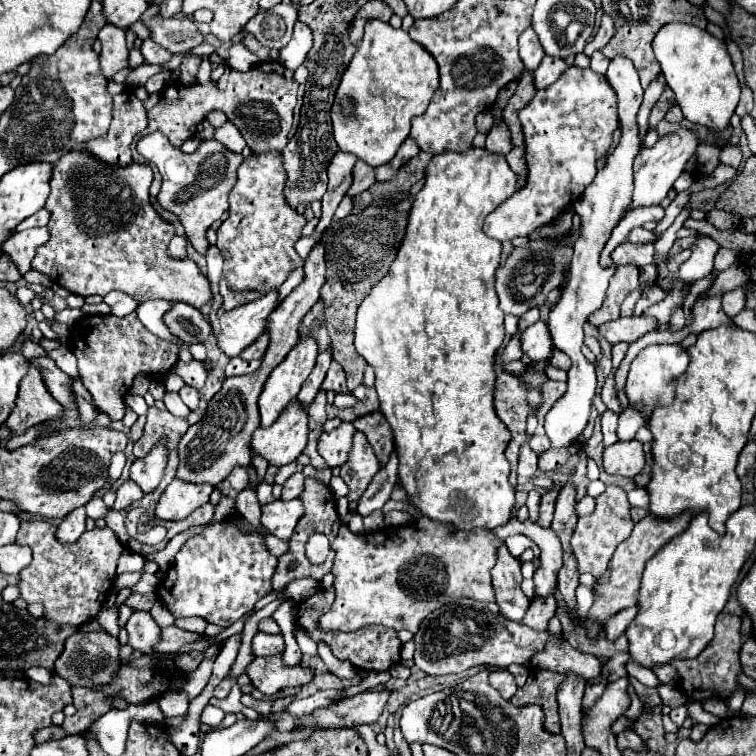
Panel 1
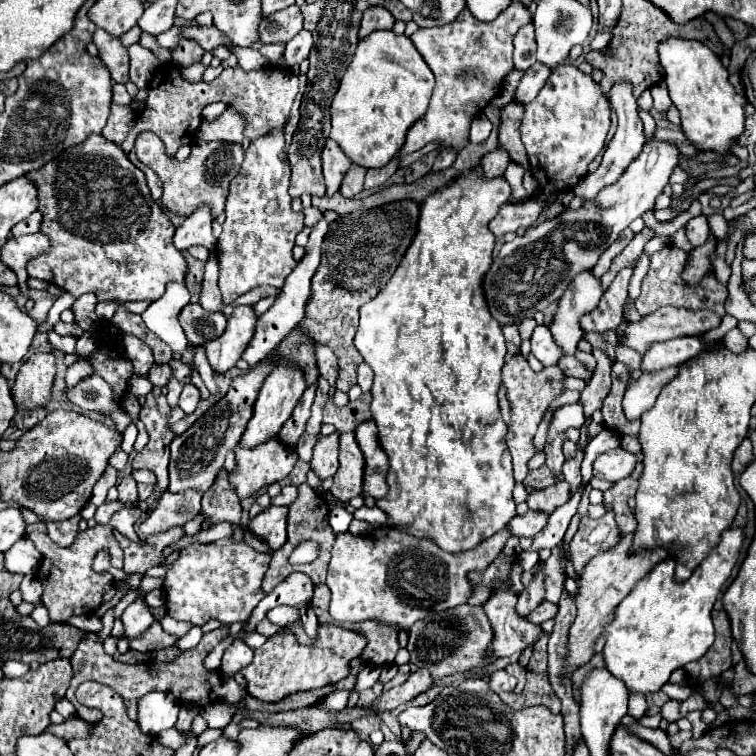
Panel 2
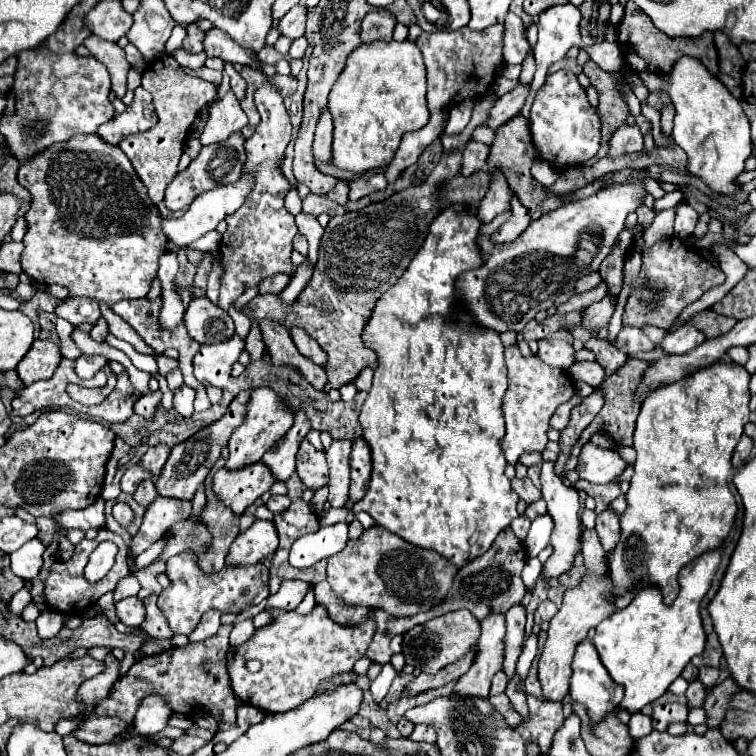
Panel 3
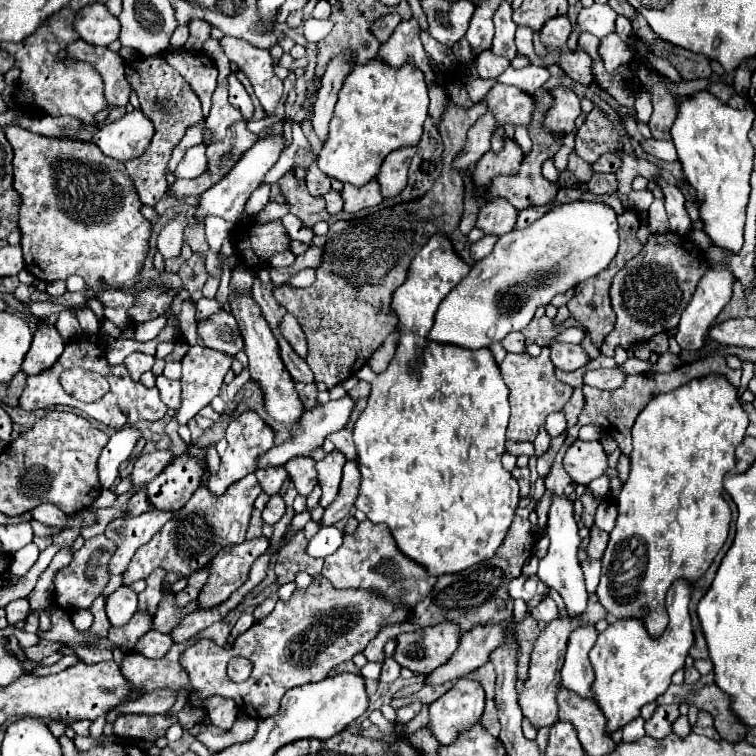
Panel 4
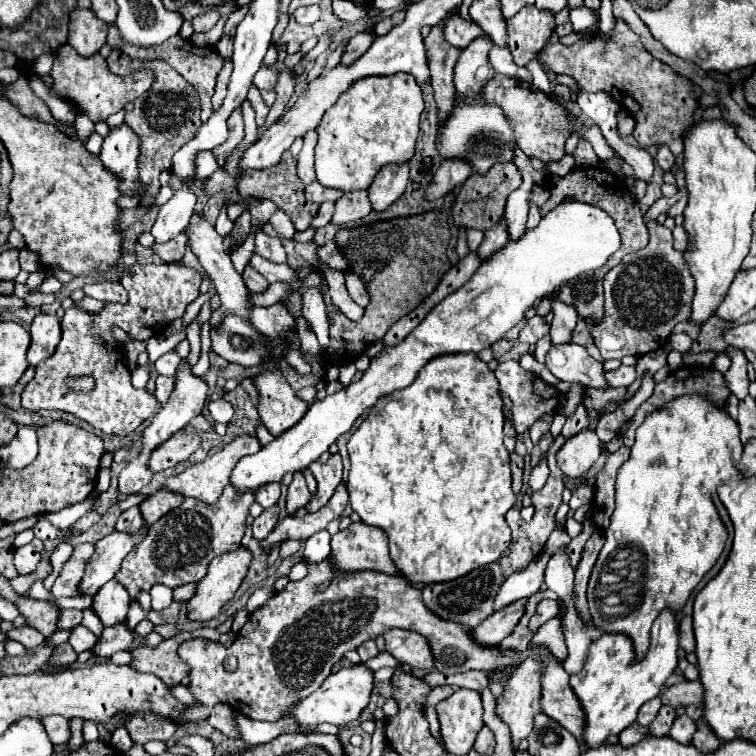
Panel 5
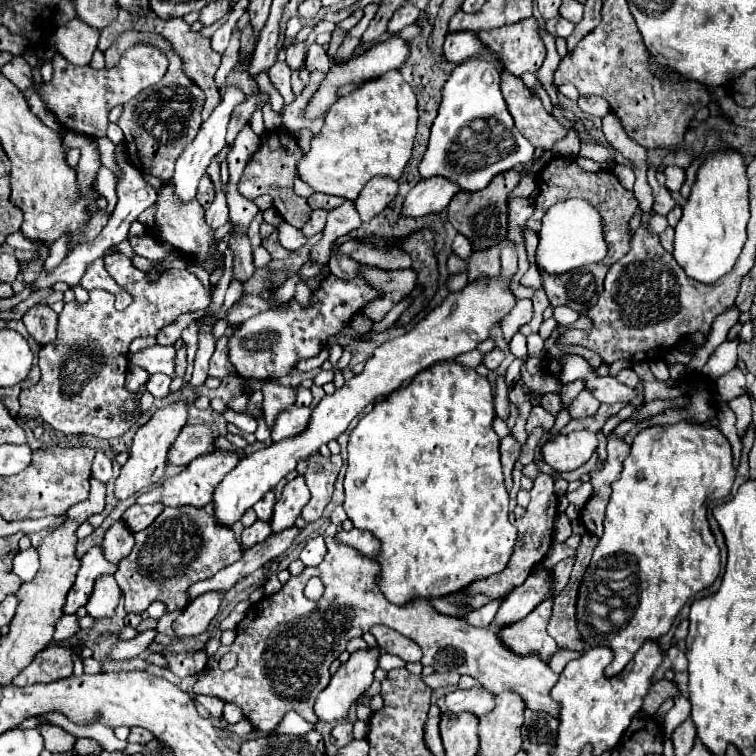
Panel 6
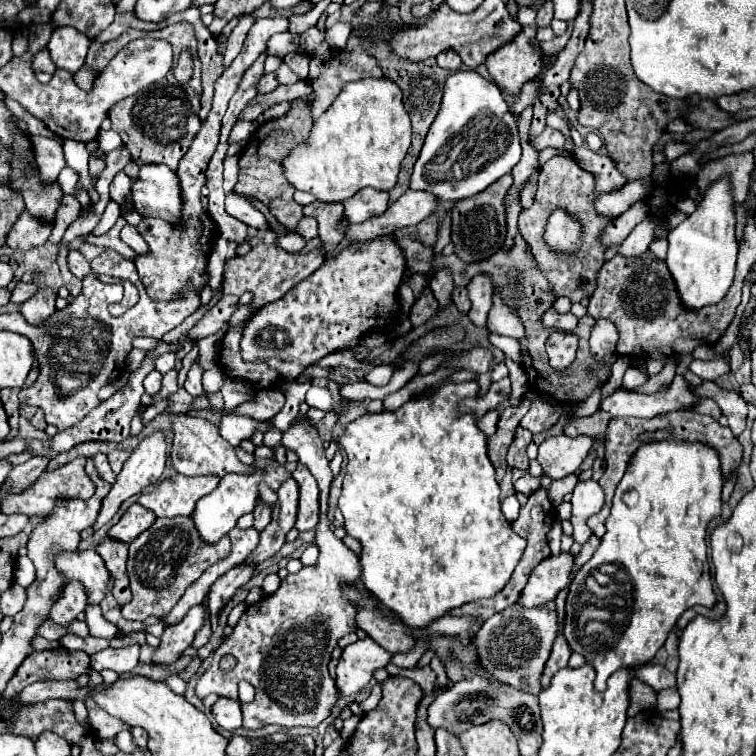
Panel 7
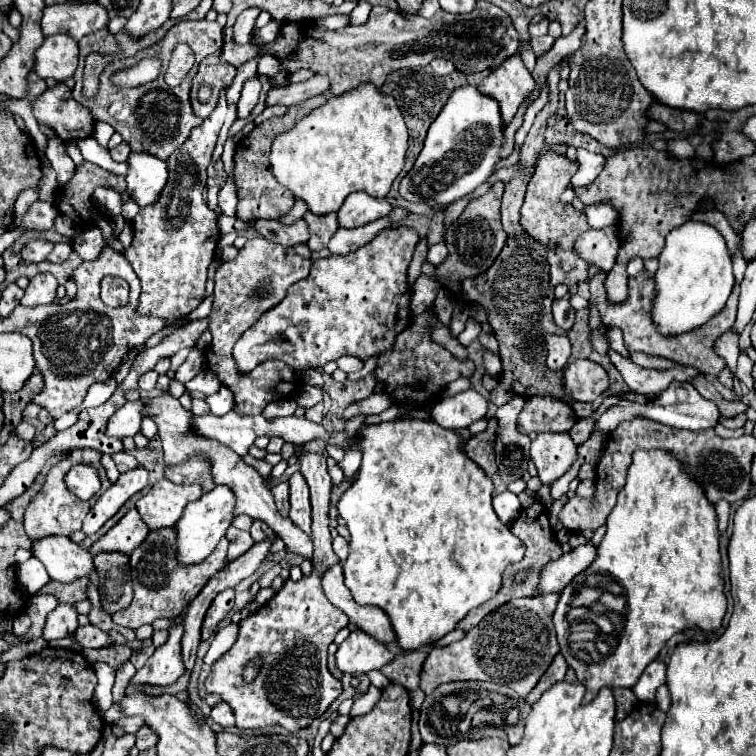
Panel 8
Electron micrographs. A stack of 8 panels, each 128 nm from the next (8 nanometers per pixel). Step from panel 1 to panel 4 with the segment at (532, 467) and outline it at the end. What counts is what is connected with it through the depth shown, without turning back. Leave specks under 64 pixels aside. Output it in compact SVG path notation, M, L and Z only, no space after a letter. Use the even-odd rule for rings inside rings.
M548 348L542 350L540 356L532 358L530 354L506 354L504 362L500 364L502 376L506 386L510 388L510 424L506 432L508 442L534 442L540 426L546 422L546 416L552 412L560 412L562 406L570 400L572 396L572 386L560 382L556 378L556 368L550 362L550 352Z

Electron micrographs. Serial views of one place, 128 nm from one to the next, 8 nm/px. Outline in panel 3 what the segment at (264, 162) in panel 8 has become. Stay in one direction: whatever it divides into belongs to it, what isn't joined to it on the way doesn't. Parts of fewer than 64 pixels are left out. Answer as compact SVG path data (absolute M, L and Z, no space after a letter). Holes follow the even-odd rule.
M309 193L304 200L302 200L302 212L319 216L322 213L330 214L330 216L340 216L346 214L348 210L340 204L336 204L334 200L330 200L328 196L318 196Z

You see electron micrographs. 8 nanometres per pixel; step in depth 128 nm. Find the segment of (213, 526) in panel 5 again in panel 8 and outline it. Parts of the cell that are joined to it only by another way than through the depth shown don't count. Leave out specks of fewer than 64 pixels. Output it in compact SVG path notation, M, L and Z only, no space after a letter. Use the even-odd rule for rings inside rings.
M160 528L150 530L148 536L136 550L130 554L130 570L132 570L132 588L134 588L134 600L126 610L120 610L112 616L112 620L118 626L128 628L140 628L144 624L152 624L156 618L174 618L184 606L194 600L198 590L218 572L224 568L228 542L222 538L222 542L216 546L216 550L200 564L184 566L176 560L176 528Z

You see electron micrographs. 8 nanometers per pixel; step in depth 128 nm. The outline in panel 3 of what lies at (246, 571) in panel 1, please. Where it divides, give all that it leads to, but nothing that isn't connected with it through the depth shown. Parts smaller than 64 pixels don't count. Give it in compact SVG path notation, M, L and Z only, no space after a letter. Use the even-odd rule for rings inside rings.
M186 550L166 562L166 574L170 578L170 588L164 588L158 596L158 608L168 618L174 634L192 634L208 610L218 610L220 614L240 614L270 596L268 568L262 562L250 566L224 566L220 572L206 574L198 566L198 556L192 550Z

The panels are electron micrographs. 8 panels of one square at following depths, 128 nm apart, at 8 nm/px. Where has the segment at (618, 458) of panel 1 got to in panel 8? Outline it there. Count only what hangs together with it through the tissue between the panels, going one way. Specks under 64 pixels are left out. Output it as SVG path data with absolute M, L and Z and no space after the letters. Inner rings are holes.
M546 432L532 440L530 458L538 468L542 484L552 484L578 460L578 452L568 432Z

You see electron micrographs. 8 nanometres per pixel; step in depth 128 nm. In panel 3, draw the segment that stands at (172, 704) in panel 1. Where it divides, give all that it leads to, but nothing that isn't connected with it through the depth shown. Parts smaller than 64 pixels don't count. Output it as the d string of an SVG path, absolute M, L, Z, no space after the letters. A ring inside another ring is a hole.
M146 696L134 716L132 728L144 736L144 738L152 738L154 734L162 732L172 716L172 708L166 704L166 700L156 698L156 696Z

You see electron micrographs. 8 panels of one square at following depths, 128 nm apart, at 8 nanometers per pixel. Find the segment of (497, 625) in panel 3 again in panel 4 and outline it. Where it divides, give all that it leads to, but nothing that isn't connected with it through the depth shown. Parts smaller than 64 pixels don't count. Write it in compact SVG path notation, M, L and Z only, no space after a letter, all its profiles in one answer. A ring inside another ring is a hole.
M460 678L444 696L430 704L428 732L440 742L450 744L460 730L480 720L484 712L484 688L478 680Z

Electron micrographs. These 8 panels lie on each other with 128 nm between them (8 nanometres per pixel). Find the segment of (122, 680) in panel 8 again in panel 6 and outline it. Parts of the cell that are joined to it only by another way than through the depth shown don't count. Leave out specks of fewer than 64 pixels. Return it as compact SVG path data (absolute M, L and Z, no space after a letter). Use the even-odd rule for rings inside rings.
M146 630L142 634L138 634L134 640L126 640L126 642L120 642L112 648L112 654L110 658L114 660L126 660L126 658L134 658L136 654L140 654L150 642L152 638L156 636L156 630Z

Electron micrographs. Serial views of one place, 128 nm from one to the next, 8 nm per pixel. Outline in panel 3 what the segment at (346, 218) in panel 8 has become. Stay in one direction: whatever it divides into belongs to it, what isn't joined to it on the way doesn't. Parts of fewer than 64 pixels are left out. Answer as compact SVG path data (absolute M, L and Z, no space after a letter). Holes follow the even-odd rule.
M494 24L486 30L470 30L468 26L456 30L456 32L422 32L416 38L416 46L422 52L426 70L428 70L428 110L430 110L430 120L424 128L414 130L414 132L406 132L402 136L400 148L394 156L394 160L390 162L388 170L386 170L386 180L394 182L396 176L408 168L410 164L414 164L418 160L418 156L424 152L424 148L434 142L446 122L448 122L448 112L454 104L462 102L462 100L472 100L476 96L482 96L488 92L488 88L494 84L496 80L496 72L502 68L504 64L504 26L502 24Z

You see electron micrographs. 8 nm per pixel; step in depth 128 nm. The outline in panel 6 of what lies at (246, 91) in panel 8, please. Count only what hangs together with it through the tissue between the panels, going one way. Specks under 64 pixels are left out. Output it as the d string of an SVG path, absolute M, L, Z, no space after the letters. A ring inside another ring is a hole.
M276 62L270 68L270 80L280 90L282 98L284 98L284 107L288 106L290 102L294 102L294 98L296 98L290 88L290 74L292 74L292 68L286 62Z

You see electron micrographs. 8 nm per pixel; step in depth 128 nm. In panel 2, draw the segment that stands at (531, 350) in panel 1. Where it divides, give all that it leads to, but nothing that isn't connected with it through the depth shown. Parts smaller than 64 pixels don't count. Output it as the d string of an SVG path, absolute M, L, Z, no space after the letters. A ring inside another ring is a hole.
M536 326L530 342L532 342L532 354L544 366L552 366L552 364L556 364L560 360L562 350L558 350L558 346L554 346L554 340L550 338L548 326Z

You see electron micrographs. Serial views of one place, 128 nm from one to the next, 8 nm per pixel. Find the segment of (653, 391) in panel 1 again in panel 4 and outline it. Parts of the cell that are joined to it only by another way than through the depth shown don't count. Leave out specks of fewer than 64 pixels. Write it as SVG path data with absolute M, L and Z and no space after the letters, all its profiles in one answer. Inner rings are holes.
M710 266L708 268L708 274L698 284L698 288L694 292L694 298L690 300L690 304L682 312L682 320L680 320L680 324L676 328L676 342L680 344L682 350L700 350L704 346L704 338L706 338L708 328L712 326L712 322L716 320L716 316L720 314L720 310L730 300L732 282L734 282L734 276L726 268L720 268L720 266Z

